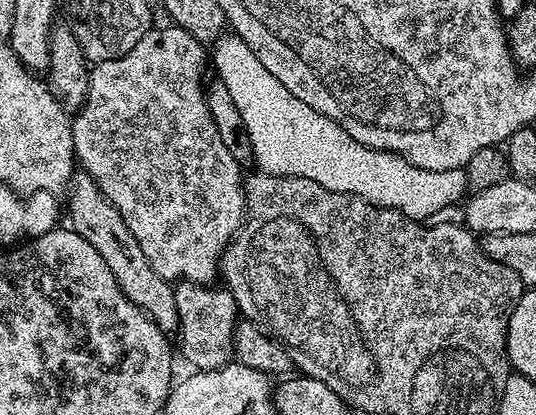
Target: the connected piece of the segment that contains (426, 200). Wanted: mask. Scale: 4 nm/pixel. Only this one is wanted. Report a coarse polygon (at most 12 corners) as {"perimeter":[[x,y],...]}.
{"perimeter":[[230,31],[212,45],[252,161],[414,221],[466,170],[364,147],[296,99]]}

